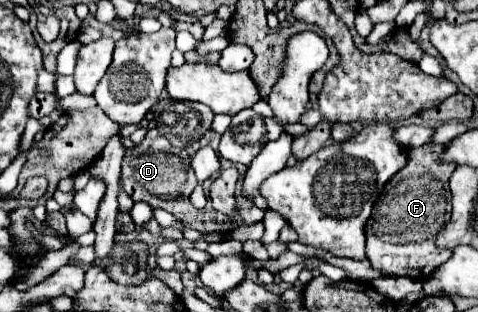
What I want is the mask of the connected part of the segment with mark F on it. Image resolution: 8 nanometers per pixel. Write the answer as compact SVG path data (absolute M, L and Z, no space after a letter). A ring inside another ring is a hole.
M420 145L408 151L408 163L384 187L374 203L374 213L366 223L366 257L370 265L390 277L410 277L424 281L440 267L452 251L438 249L434 227L444 227L450 221L450 191L448 179L456 165L440 163L442 145ZM382 213L382 217L380 217ZM412 241L412 243L390 243Z

